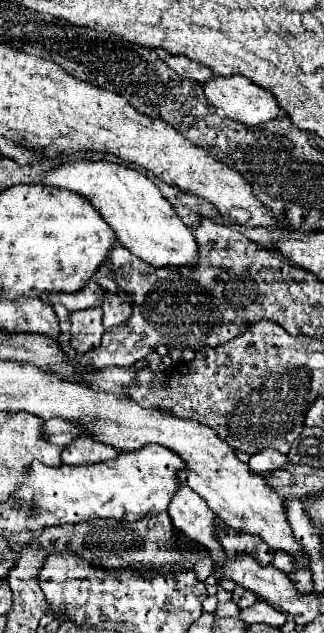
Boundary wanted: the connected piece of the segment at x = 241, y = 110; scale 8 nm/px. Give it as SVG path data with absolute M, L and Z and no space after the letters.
M213 76L203 84L203 92L211 106L243 124L257 126L277 118L281 112L273 94L249 82L245 76Z

